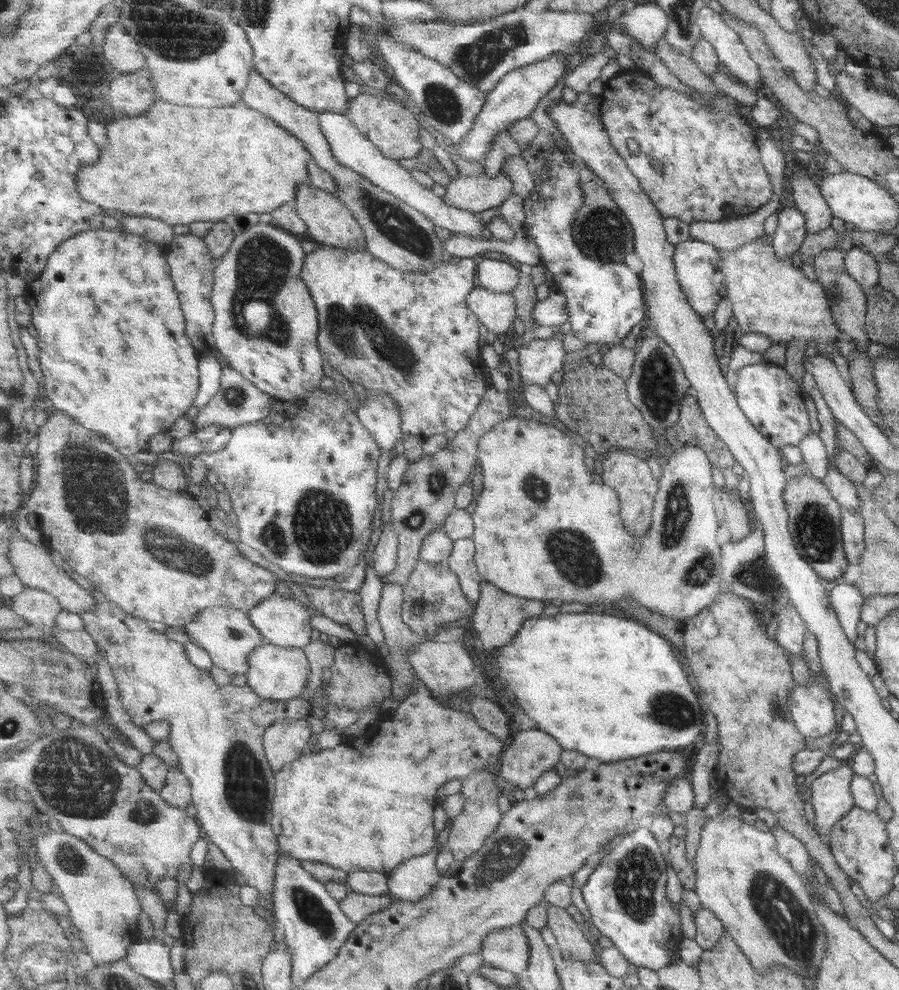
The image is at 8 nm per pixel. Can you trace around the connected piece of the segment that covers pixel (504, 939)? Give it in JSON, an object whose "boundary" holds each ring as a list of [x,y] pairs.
{"boundary":[[[522,925],[494,929],[485,938],[483,958],[492,967],[509,970],[520,974],[529,970],[531,944]]]}

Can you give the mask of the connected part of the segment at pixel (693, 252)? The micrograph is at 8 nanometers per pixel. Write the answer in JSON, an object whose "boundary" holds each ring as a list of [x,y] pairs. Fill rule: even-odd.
{"boundary":[[[690,239],[677,245],[675,254],[679,279],[683,289],[689,296],[693,307],[704,317],[716,310],[716,306],[727,296],[727,280],[725,274],[720,272],[719,254],[713,245],[705,244],[702,240]]]}

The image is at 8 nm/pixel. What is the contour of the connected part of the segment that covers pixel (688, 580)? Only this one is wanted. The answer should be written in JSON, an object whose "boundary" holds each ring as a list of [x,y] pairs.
{"boundary":[[[511,416],[508,420],[501,422],[497,428],[488,432],[485,438],[481,440],[480,459],[482,459],[482,469],[485,477],[484,492],[477,500],[478,507],[474,513],[477,530],[473,539],[477,542],[476,560],[482,577],[488,580],[490,584],[496,584],[498,588],[508,592],[508,594],[520,596],[524,599],[542,601],[560,599],[564,604],[566,602],[576,602],[598,604],[598,606],[608,606],[608,608],[612,604],[622,602],[622,600],[636,600],[636,602],[646,605],[649,608],[648,610],[670,616],[670,618],[674,618],[681,623],[683,620],[699,616],[706,608],[714,604],[714,600],[723,592],[720,588],[720,579],[723,574],[720,566],[721,544],[716,539],[716,532],[718,532],[720,526],[719,514],[717,513],[719,509],[716,502],[718,492],[712,482],[712,466],[702,447],[693,444],[693,442],[687,442],[682,448],[673,450],[672,456],[667,456],[668,461],[662,467],[661,490],[657,496],[653,528],[642,540],[634,538],[634,534],[630,534],[626,530],[624,522],[622,522],[622,505],[619,492],[608,484],[594,482],[594,476],[584,462],[585,452],[584,448],[580,447],[580,444],[570,436],[569,432],[563,432],[552,424],[543,424],[536,420],[527,420],[518,416]]]}

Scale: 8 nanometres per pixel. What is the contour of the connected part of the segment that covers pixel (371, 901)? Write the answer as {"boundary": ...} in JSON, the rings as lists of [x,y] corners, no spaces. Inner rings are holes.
{"boundary":[[[351,889],[346,900],[341,901],[346,914],[358,924],[362,924],[369,916],[391,907],[396,899],[390,895],[362,894]]]}

